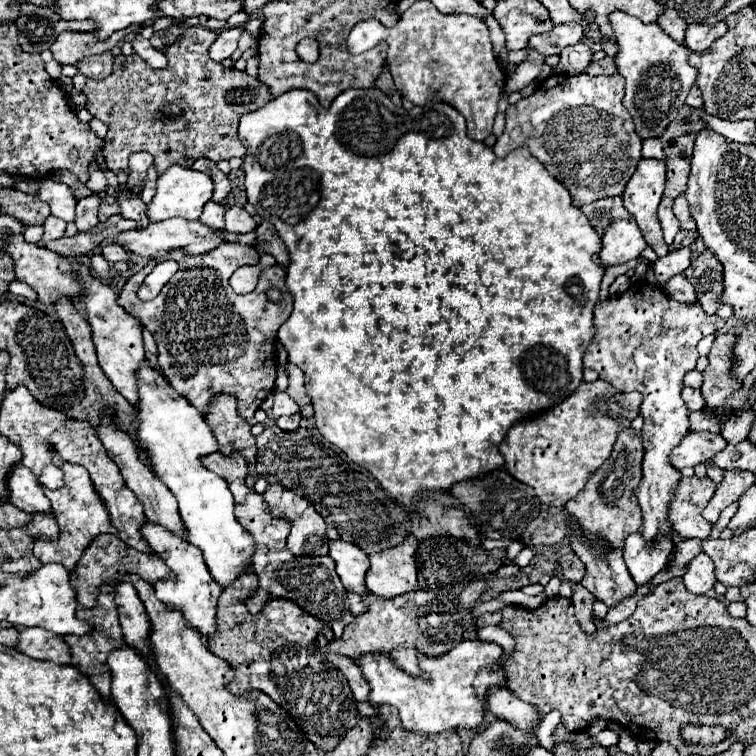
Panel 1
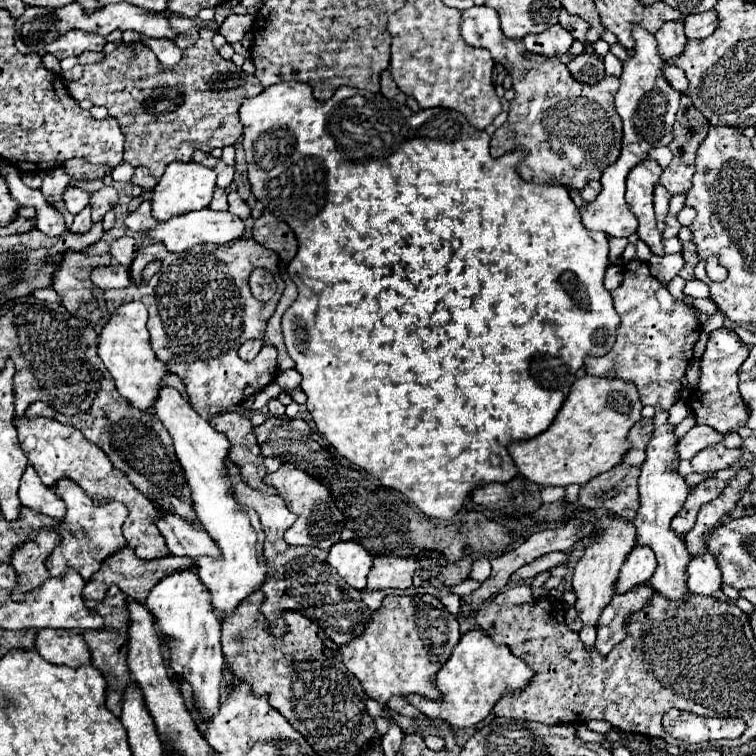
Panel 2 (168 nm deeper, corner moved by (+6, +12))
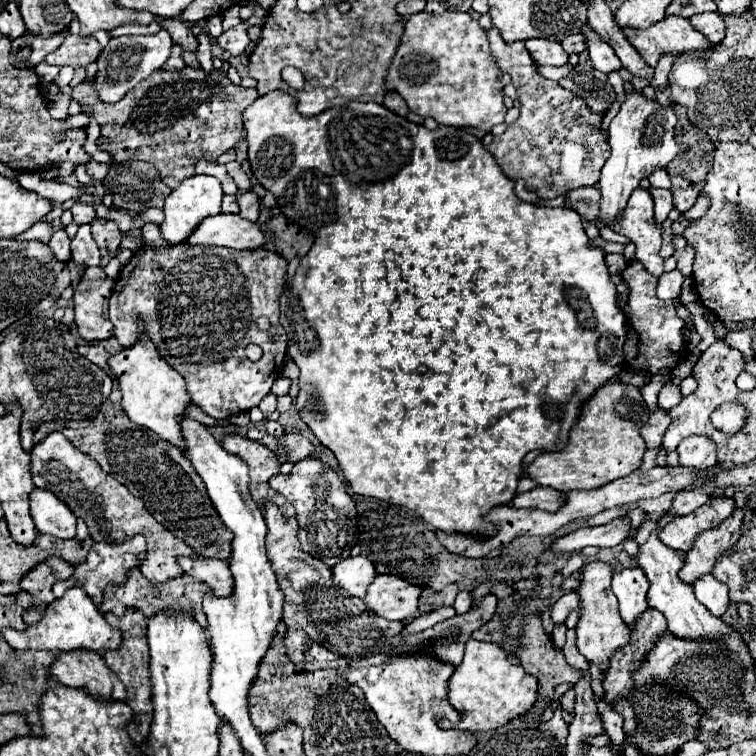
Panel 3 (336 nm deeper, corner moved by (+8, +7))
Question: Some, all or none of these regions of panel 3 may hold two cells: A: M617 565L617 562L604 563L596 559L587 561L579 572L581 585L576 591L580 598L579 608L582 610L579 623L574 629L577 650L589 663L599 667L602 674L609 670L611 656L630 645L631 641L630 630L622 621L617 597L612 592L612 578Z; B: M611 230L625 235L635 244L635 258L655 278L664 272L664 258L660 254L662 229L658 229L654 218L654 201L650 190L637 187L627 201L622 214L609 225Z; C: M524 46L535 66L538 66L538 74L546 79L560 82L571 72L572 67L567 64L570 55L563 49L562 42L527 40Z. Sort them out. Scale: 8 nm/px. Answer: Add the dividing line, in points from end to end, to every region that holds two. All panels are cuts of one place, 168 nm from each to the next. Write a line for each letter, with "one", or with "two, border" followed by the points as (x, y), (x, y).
A: one
B: one
C: two, border (566, 64), (559, 66), (544, 65), (538, 68)

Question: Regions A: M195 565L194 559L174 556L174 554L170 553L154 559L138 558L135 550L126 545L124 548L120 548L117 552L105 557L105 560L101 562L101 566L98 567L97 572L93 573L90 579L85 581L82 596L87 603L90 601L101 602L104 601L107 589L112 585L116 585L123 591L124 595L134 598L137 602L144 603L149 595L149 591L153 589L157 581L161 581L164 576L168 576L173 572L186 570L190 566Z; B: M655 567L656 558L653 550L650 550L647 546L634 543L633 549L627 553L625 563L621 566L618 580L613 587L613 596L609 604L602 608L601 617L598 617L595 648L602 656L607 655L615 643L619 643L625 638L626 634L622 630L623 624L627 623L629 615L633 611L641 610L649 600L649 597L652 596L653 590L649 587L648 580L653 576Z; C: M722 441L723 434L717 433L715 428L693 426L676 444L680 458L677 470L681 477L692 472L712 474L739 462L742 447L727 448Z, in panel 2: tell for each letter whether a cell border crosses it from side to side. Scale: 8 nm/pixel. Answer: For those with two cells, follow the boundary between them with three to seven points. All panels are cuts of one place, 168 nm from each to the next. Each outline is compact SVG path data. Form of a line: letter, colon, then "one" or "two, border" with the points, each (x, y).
A: one
B: two, border (647, 583), (639, 583), (624, 592), (620, 592), (615, 585)
C: two, border (721, 442), (713, 443), (688, 459), (680, 460)

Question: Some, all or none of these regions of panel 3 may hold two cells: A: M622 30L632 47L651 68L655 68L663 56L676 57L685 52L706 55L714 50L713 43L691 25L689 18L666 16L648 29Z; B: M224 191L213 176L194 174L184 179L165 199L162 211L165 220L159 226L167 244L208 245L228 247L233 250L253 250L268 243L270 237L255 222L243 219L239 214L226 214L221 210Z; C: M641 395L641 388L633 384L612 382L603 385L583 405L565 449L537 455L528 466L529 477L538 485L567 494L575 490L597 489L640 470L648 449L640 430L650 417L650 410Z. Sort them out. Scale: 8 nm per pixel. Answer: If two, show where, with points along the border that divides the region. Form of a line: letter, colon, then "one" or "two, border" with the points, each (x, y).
A: one
B: two, border (221, 213), (206, 217), (184, 242)
C: one

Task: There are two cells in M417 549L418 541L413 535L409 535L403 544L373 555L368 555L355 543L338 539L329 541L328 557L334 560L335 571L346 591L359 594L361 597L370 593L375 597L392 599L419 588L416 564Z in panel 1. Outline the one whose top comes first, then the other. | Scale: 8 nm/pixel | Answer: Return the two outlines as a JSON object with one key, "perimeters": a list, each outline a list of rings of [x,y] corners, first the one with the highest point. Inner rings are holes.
{"perimeters":[[[[409,535],[403,544],[369,555],[368,593],[392,599],[418,589],[417,549],[417,539]]],[[[343,539],[330,540],[328,557],[334,560],[335,571],[346,591],[359,594],[361,597],[368,593],[366,575],[370,559],[366,552],[355,543]]]]}

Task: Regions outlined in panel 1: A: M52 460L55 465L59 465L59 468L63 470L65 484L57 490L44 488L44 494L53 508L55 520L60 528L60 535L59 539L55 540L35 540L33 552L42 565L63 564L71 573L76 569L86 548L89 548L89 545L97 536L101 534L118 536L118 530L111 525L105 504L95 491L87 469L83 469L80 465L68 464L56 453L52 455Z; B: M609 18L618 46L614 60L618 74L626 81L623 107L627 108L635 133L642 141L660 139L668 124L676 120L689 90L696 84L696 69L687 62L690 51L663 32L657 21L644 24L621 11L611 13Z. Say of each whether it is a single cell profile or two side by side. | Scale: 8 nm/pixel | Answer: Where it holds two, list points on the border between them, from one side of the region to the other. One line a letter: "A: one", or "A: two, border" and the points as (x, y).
A: one
B: one

